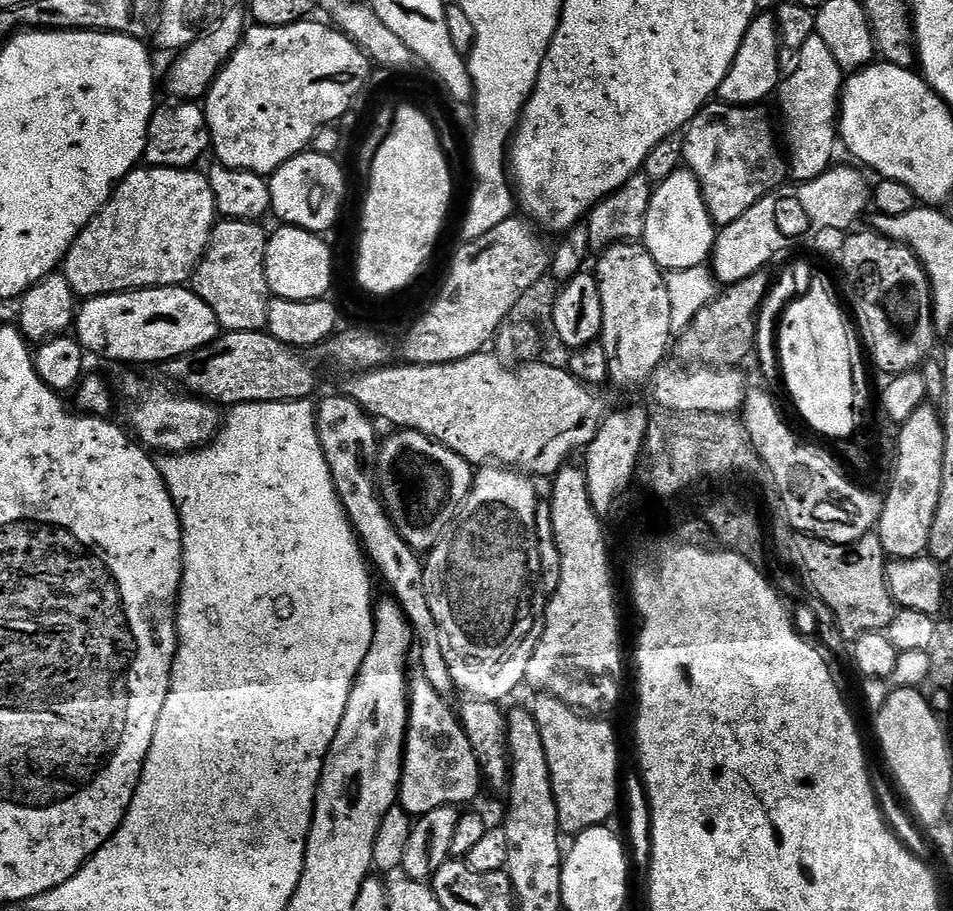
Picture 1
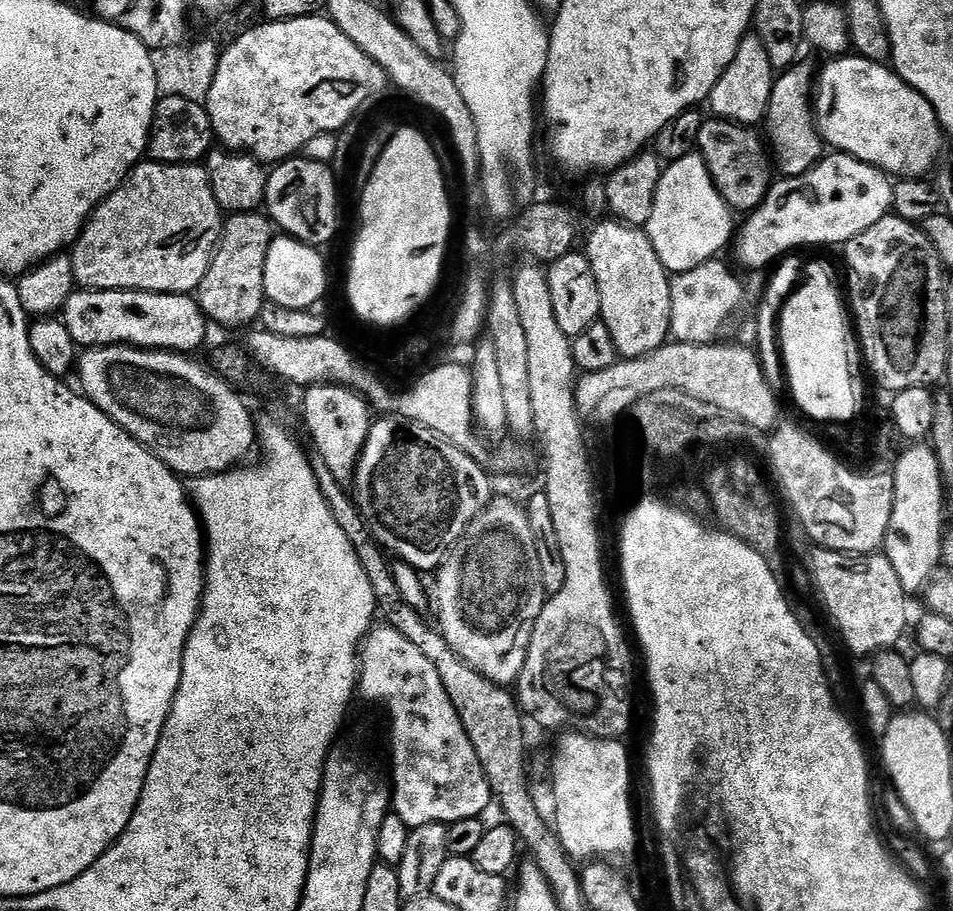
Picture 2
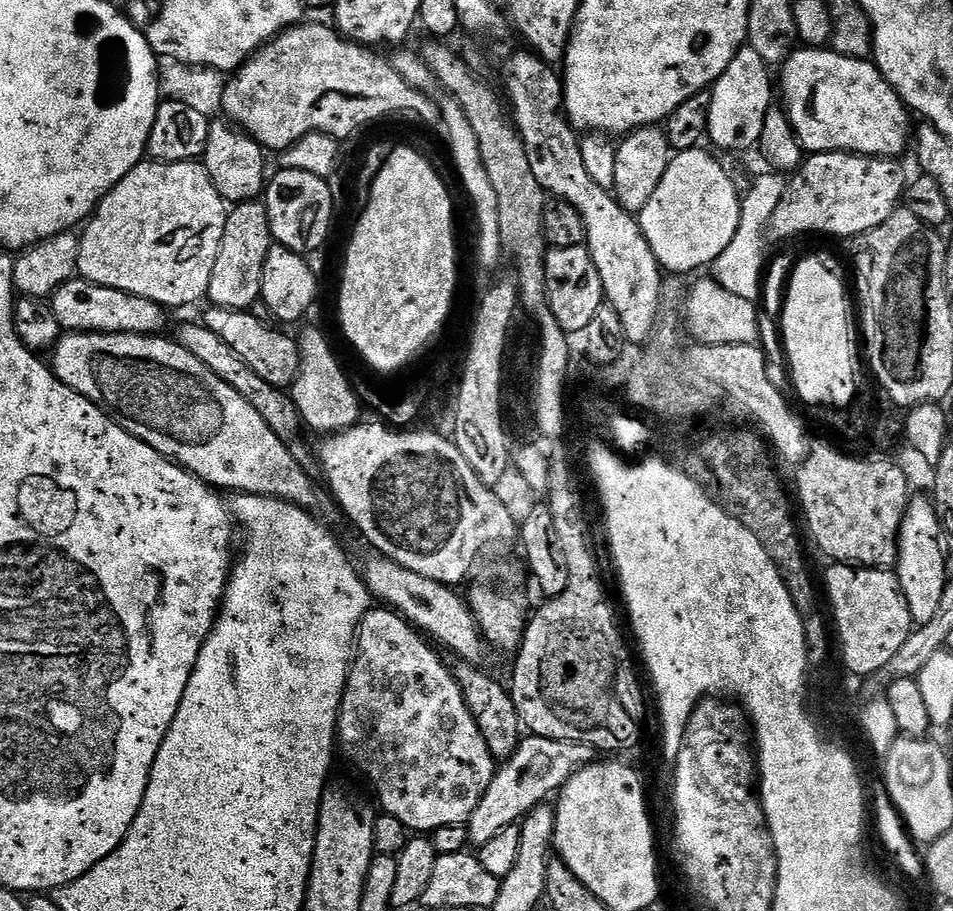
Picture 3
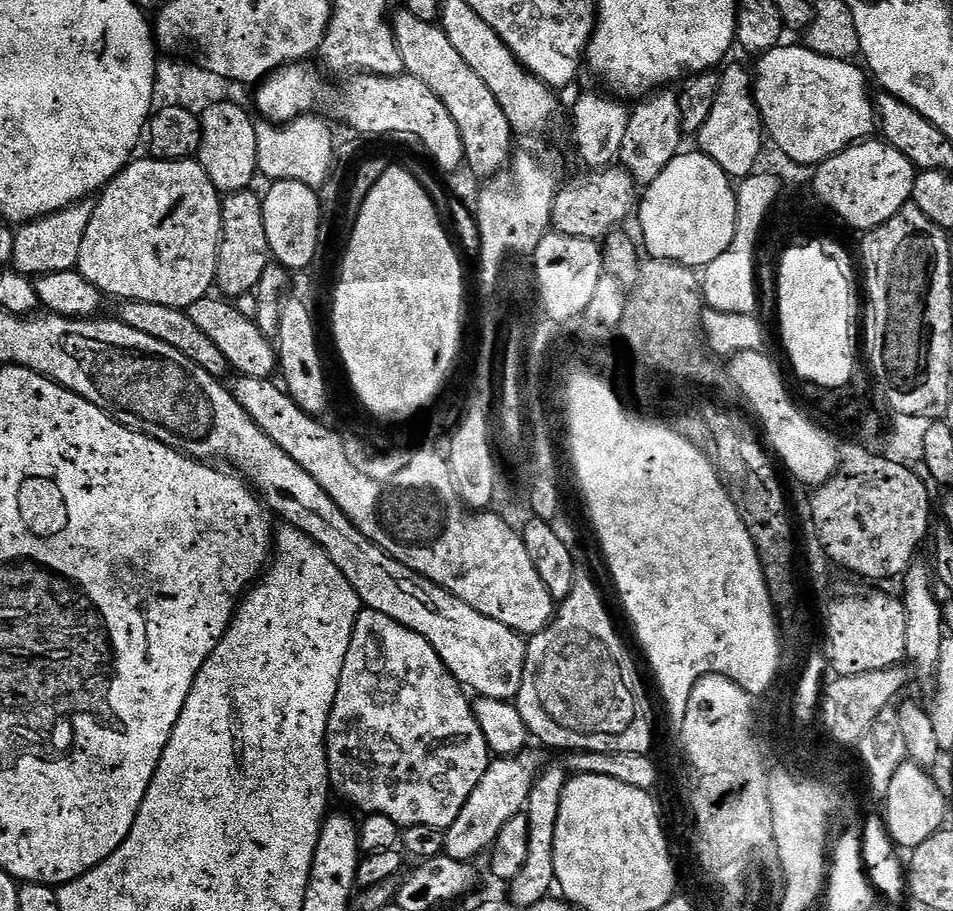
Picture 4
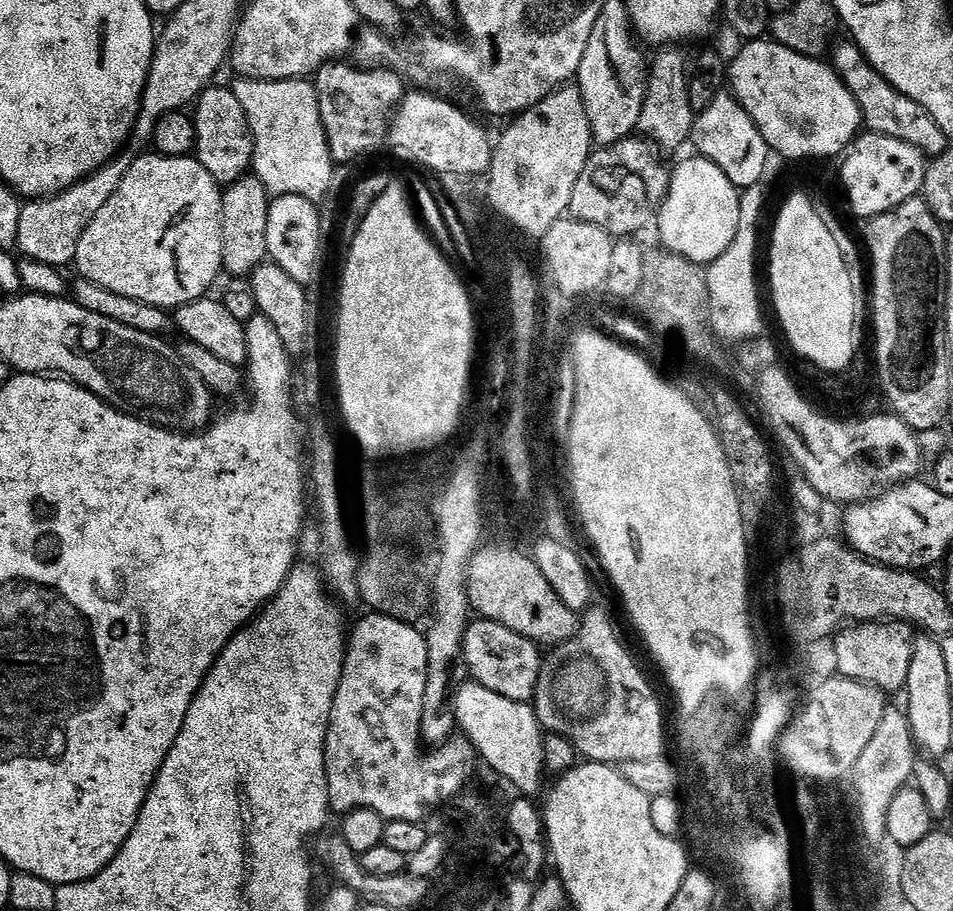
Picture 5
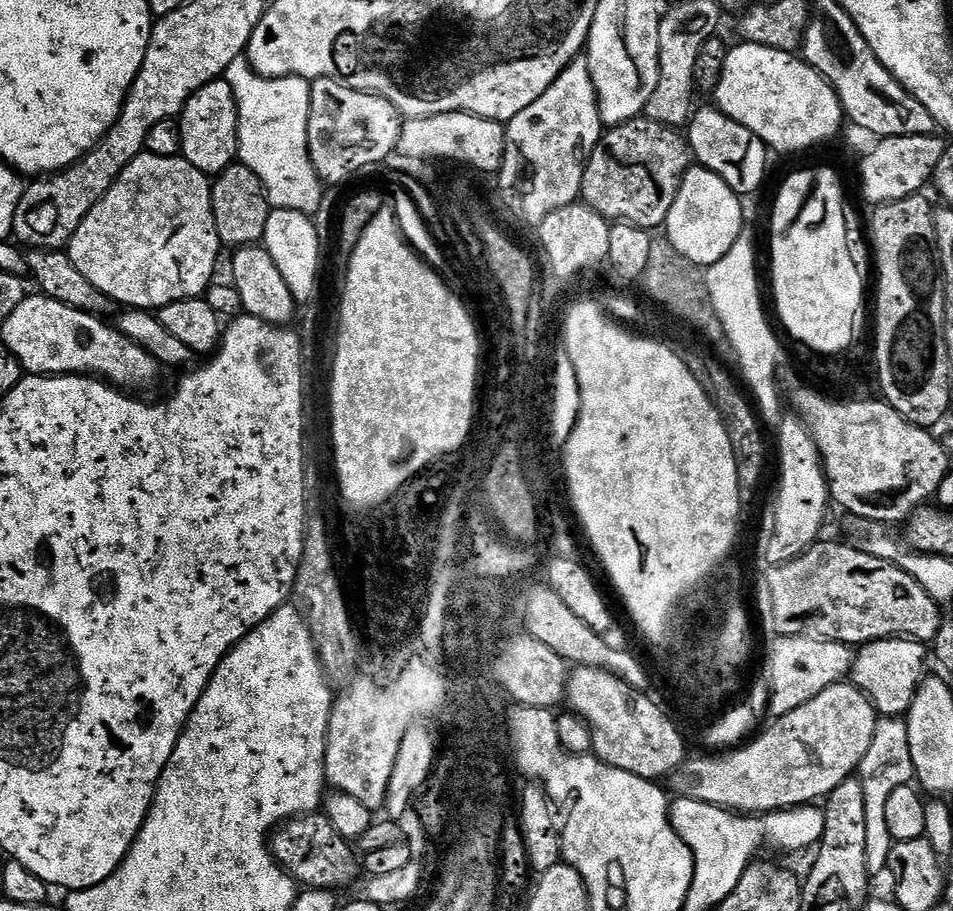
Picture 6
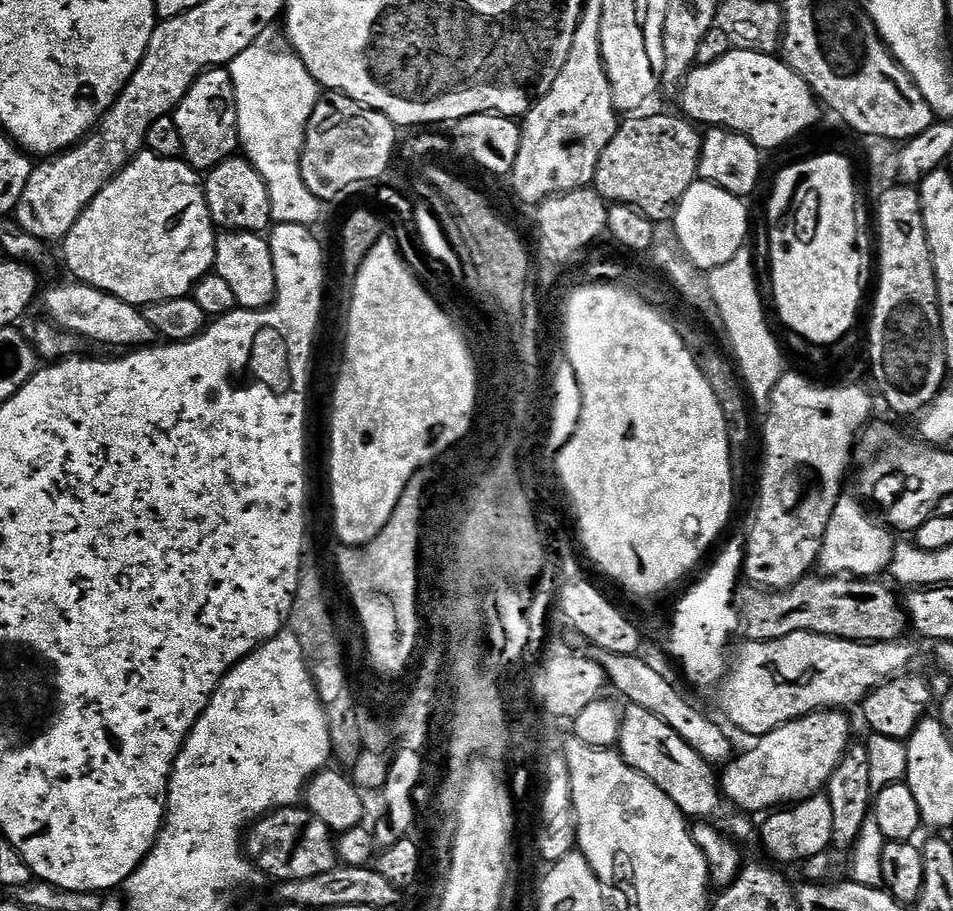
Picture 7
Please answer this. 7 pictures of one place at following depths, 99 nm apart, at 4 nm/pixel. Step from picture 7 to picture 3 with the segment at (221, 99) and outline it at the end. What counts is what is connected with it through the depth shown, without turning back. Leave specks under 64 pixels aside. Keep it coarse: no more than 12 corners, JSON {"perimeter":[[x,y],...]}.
{"perimeter":[[224,118],[209,123],[202,163],[229,205],[266,191],[265,149]]}

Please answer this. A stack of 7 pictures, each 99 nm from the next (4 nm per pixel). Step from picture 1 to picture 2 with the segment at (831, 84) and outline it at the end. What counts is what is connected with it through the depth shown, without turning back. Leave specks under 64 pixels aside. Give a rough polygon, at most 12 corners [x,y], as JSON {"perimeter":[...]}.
{"perimeter":[[817,69],[773,79],[763,127],[781,177],[825,155],[814,123]]}

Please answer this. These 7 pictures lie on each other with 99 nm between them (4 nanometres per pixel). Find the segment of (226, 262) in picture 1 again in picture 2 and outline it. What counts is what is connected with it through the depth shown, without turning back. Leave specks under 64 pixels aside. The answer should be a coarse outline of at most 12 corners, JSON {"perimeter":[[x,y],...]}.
{"perimeter":[[223,221],[194,299],[213,325],[259,321],[274,225]]}

